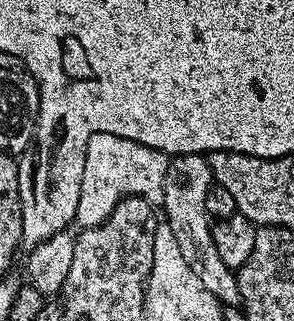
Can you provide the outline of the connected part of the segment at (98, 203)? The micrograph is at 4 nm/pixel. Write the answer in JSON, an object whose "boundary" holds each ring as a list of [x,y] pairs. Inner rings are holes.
{"boundary":[[[102,132],[93,134],[85,147],[76,225],[86,229],[103,223],[124,197],[141,196],[151,205],[162,205],[163,186],[170,159],[165,152],[143,146],[133,139],[119,138],[118,135]]]}

